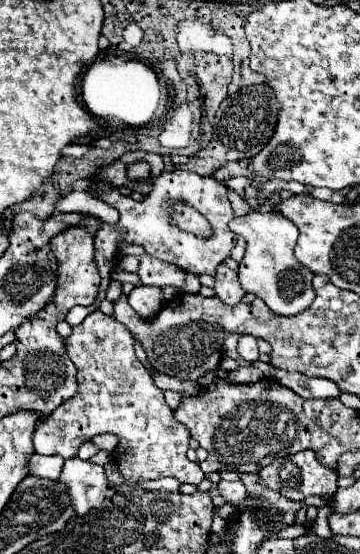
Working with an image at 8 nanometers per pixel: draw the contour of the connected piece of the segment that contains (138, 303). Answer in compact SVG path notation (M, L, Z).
M137 285L129 293L129 305L143 317L143 319L153 319L165 303L165 295L161 287L155 285Z

